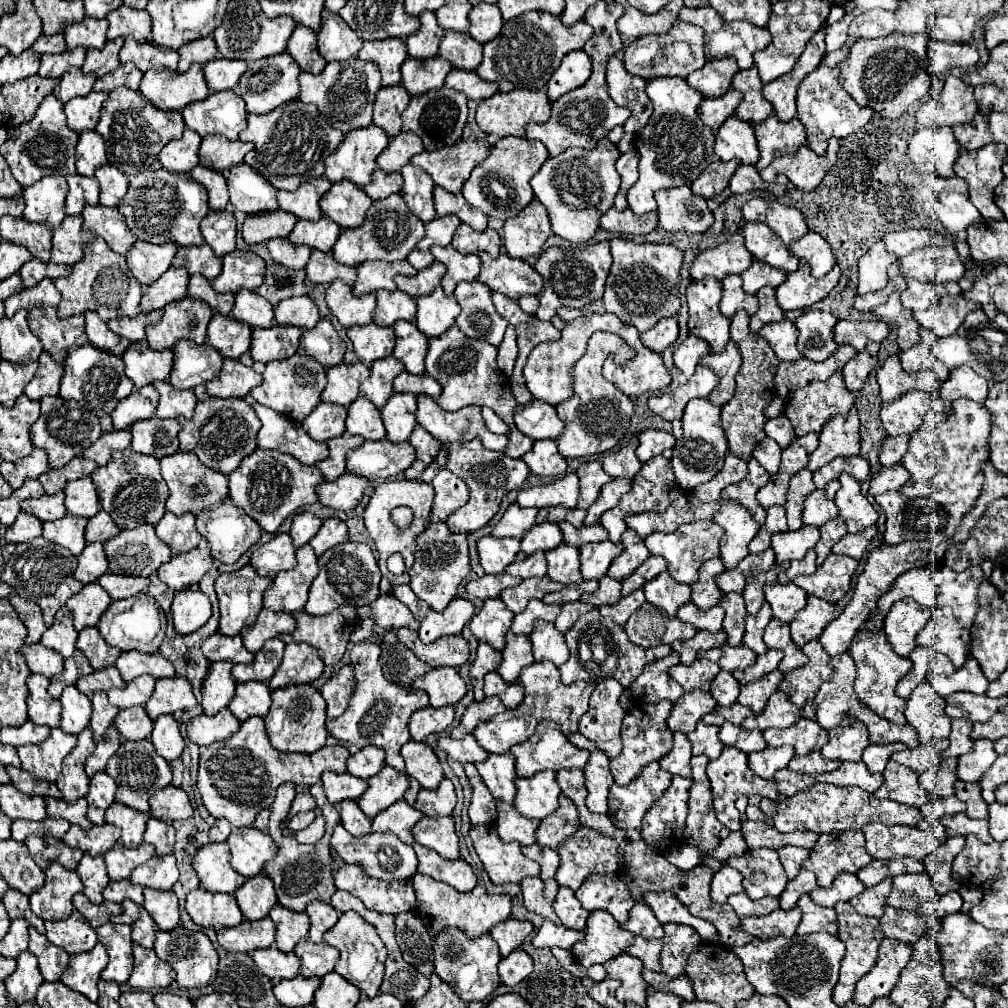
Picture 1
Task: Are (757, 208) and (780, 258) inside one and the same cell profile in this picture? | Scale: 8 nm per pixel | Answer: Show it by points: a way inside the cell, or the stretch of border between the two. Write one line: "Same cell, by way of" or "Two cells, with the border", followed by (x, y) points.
Two cells, with the border (747, 222), (766, 223), (766, 225), (770, 227), (772, 231), (775, 231), (776, 235), (778, 235), (778, 237), (787, 246), (789, 246)

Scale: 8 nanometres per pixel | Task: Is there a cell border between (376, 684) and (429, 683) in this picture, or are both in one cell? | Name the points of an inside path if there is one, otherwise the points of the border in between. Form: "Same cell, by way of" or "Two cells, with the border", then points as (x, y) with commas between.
Two cells, with the border (412, 686), (414, 689), (425, 691), (428, 694), (430, 706)

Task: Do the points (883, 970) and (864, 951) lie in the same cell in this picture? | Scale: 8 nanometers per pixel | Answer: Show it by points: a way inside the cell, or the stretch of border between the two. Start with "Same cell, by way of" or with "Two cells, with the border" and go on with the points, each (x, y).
Two cells, with the border (853, 1000), (856, 983), (866, 973), (869, 973), (871, 968), (874, 968), (878, 960), (880, 943), (885, 938)

